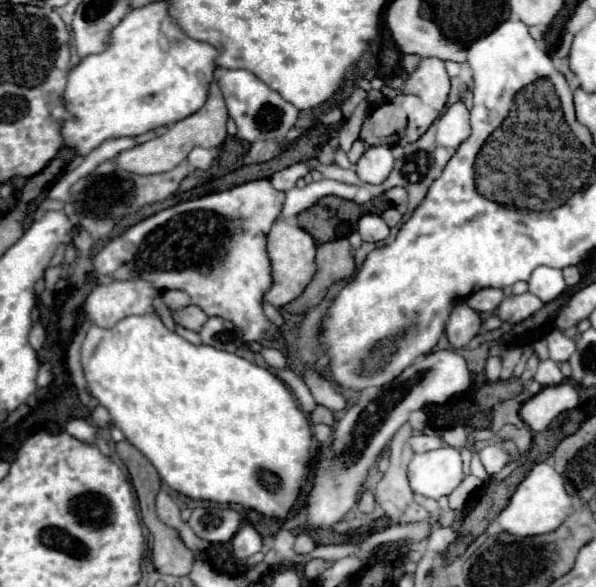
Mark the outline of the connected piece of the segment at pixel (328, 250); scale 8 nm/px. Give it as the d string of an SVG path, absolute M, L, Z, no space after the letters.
M347 239L329 241L317 245L315 255L317 271L311 279L311 283L305 287L305 291L291 303L283 307L287 313L305 313L307 309L315 307L323 297L331 283L339 279L347 279L355 273L355 261L351 257L351 247Z

